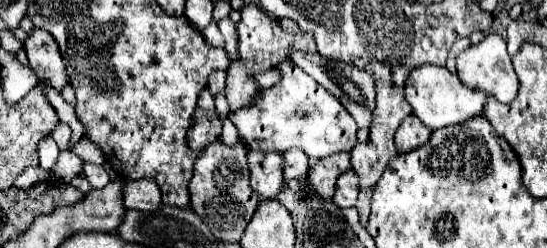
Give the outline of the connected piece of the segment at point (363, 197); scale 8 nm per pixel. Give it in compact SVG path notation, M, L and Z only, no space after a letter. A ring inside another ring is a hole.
M360 190L358 194L358 214L360 214L360 224L366 228L368 226L368 214L370 214L370 198L372 198L372 190Z

